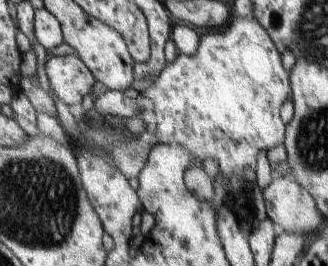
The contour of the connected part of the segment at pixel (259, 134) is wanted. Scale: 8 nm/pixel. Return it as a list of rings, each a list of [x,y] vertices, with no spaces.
[[[232,16],[231,22],[222,30],[200,36],[196,54],[178,52],[175,60],[167,64],[156,80],[139,92],[136,101],[140,109],[139,118],[146,124],[145,130],[154,134],[158,143],[184,146],[194,156],[194,165],[199,167],[205,158],[217,162],[219,172],[215,181],[219,185],[223,179],[226,180],[225,203],[232,208],[241,225],[255,214],[249,203],[250,192],[247,191],[252,184],[243,177],[242,170],[254,170],[260,150],[266,152],[284,142],[288,122],[280,118],[280,110],[291,91],[282,55],[268,31],[254,17]]]

